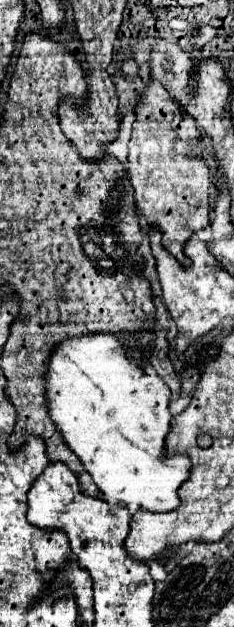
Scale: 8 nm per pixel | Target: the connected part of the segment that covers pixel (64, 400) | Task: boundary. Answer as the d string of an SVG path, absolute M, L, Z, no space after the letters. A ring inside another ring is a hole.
M99 332L65 340L47 362L45 382L51 420L107 500L125 504L131 512L171 512L181 504L177 490L191 474L191 460L187 454L169 456L165 450L165 438L173 418L169 412L171 392L153 370L149 376L131 364L119 342L119 334Z

